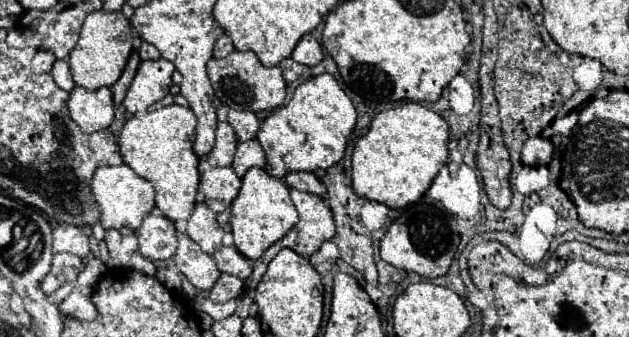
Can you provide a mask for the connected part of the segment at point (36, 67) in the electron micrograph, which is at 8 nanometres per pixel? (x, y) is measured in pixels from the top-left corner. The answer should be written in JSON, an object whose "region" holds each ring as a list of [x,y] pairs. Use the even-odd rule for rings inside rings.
{"region":[[[37,51],[31,67],[35,73],[49,73],[53,63],[55,63],[55,59],[53,59],[53,55],[49,55],[49,51]]]}

